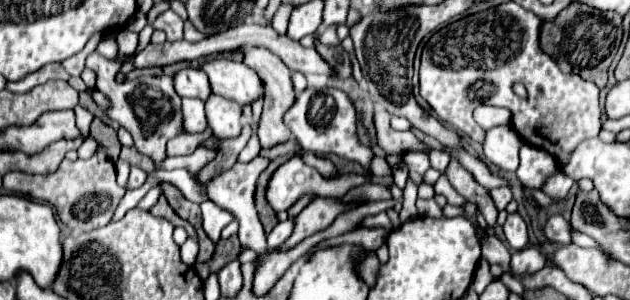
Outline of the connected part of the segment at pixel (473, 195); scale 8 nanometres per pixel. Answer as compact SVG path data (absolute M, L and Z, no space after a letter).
M457 158L451 160L451 164L449 164L449 168L447 168L447 178L449 178L451 186L453 186L465 200L477 204L477 208L481 210L487 226L495 226L499 212L497 212L497 208L495 208L495 204L493 204L493 200L491 200L491 196L489 196L489 190L483 188L483 186L475 180L475 176L461 166L461 162L459 162Z

